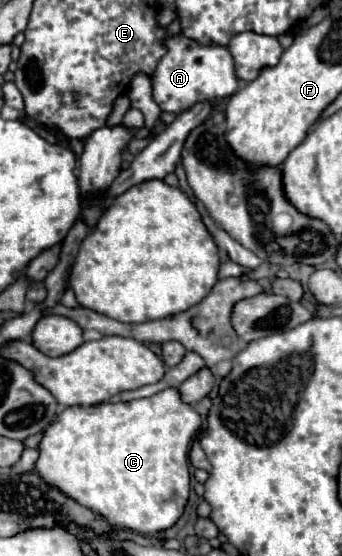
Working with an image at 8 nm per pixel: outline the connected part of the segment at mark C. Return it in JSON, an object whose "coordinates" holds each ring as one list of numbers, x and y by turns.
{"coordinates":[[174,388,132,402,72,406,58,414,46,428,38,446,40,458,34,472,78,504,106,516,112,524,140,534,156,534,174,526,184,512,190,494,188,444,194,440,200,426,202,418,180,400,178,390]]}

